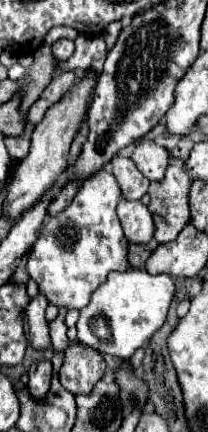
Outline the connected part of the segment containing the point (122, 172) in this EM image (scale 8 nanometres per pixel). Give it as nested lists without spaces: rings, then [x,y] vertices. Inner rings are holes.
[[[116,155],[112,159],[112,175],[116,177],[116,181],[120,185],[124,199],[138,201],[148,191],[150,181],[138,171],[138,167],[134,165],[134,161],[130,157]]]

